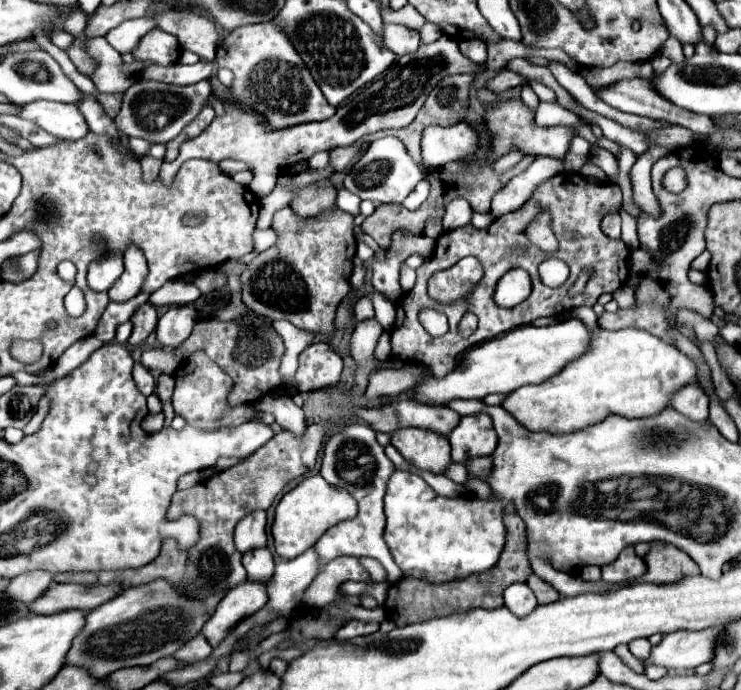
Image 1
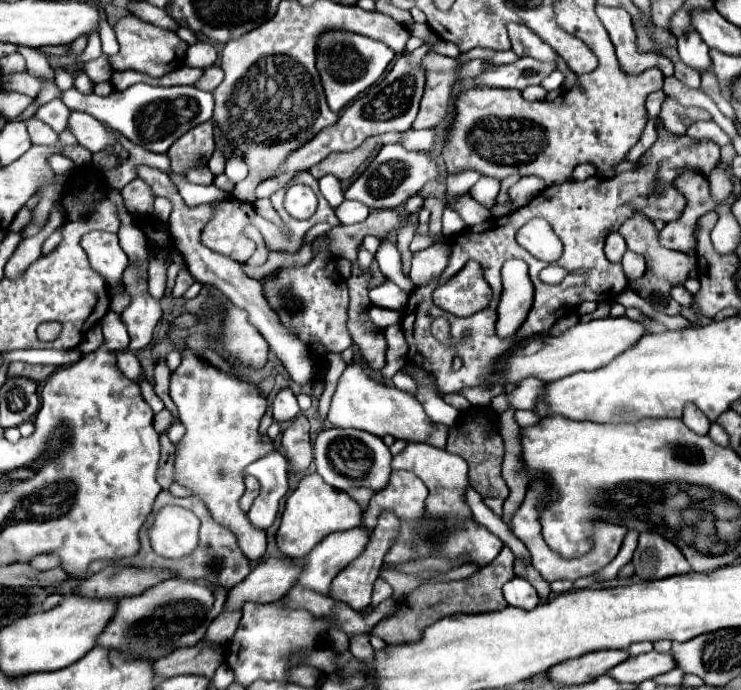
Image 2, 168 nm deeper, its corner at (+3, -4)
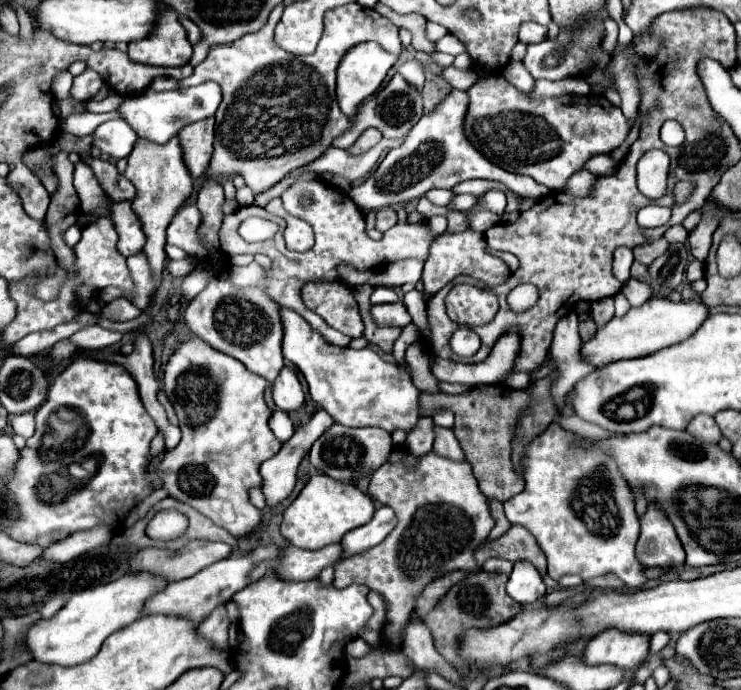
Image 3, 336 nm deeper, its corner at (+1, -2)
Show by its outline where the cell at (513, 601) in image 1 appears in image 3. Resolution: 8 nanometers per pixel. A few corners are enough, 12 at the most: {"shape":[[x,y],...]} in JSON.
{"shape":[[514,564],[506,590],[532,604],[546,594],[534,564]]}

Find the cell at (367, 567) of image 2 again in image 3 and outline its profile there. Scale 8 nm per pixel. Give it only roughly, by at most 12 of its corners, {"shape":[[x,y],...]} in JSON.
{"shape":[[434,452],[382,464],[370,496],[398,524],[336,562],[364,584],[400,648],[416,598],[474,552],[494,520],[470,464]]}

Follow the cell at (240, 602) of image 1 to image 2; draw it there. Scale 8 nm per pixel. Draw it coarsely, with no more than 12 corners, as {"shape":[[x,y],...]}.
{"shape":[[264,560],[228,590],[224,610],[270,604],[296,582],[296,562]]}

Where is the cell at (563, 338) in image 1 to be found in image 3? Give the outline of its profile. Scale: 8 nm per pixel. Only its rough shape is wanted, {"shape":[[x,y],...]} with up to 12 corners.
{"shape":[[654,296],[612,318],[582,358],[606,366],[690,338],[710,316],[702,300]]}

